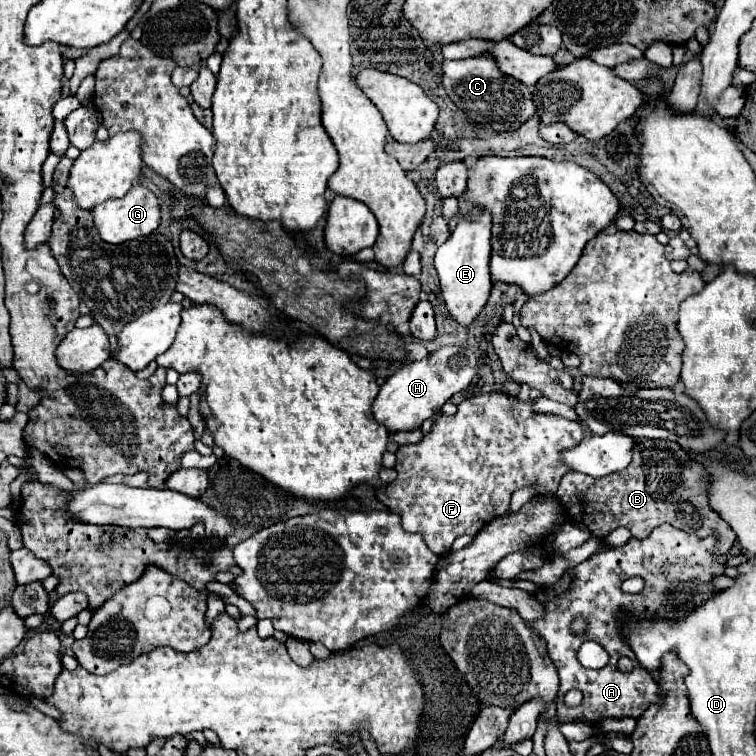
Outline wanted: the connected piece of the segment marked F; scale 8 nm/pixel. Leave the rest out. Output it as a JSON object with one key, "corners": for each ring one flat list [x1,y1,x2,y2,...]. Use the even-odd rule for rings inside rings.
{"corners":[[488,392,466,398,460,402,454,416,442,414,434,424,434,430,422,438,420,444,400,446,396,452,398,472,396,480,376,492,378,500,392,512,402,516,402,526,408,532,418,532,428,548,442,556,448,554,452,542,462,536,476,536,484,524,498,516,504,516,510,506,510,496,518,488,534,486,536,496,556,496,560,478,568,472,562,462,562,452,578,446,584,440,582,422,572,422,554,414,536,414,530,402,520,402,514,396,506,398,506,392]]}

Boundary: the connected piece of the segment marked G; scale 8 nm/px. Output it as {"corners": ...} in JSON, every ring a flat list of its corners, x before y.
{"corners":[[136,184,130,188,130,192,124,198,118,200,106,200,92,210,94,226,104,242,108,244,122,244,126,240,134,240,140,236,148,236,160,226,160,206,156,196,144,188,142,184]]}

